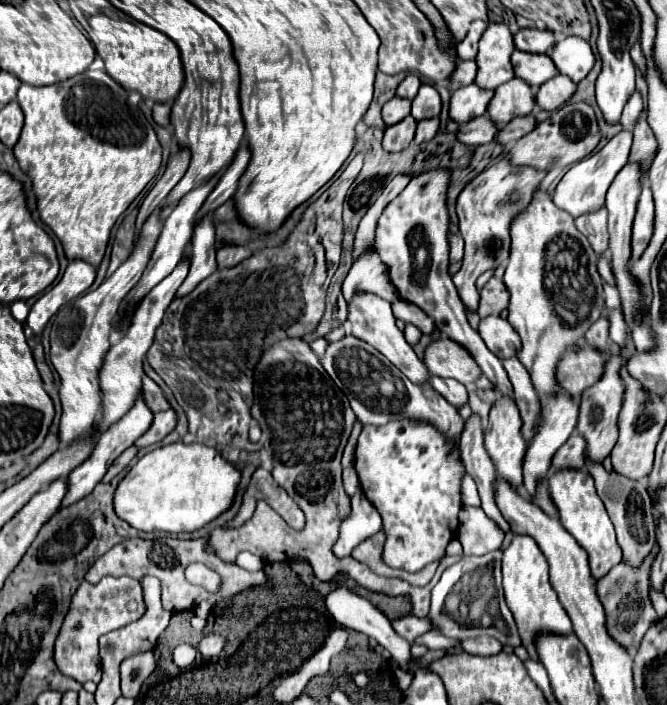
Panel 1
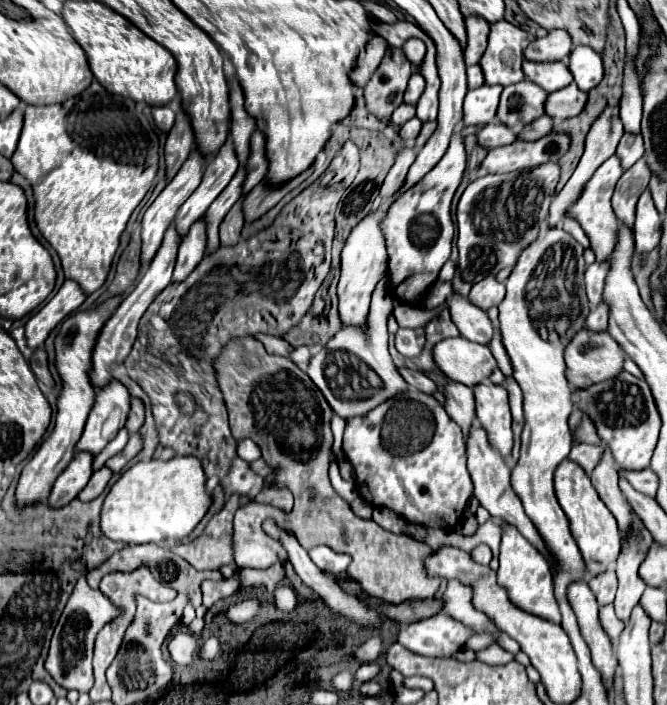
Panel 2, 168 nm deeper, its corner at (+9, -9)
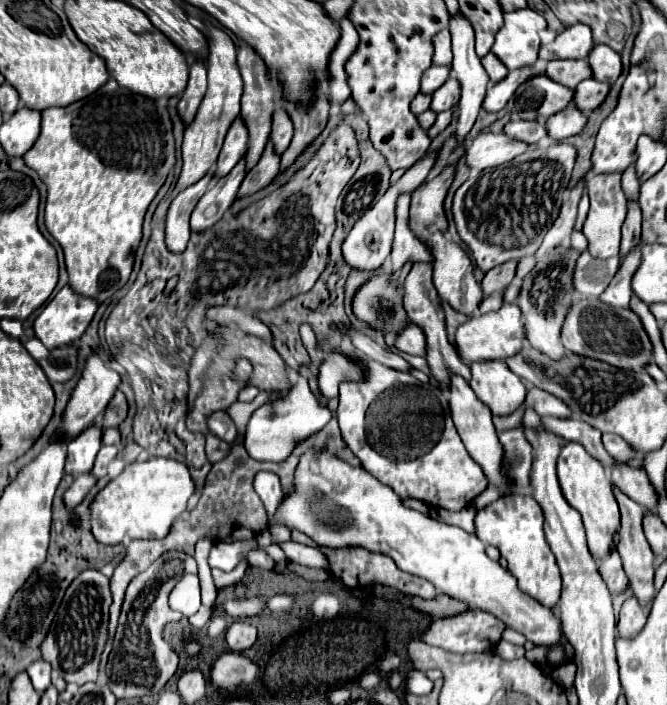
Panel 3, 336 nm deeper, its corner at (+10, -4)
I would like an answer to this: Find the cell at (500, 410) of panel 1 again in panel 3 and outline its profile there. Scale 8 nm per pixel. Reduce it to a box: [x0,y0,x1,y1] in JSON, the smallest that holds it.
[471,360,527,414]

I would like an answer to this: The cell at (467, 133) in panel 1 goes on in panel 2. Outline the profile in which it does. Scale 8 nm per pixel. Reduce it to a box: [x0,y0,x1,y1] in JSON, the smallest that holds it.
[476,123,516,149]

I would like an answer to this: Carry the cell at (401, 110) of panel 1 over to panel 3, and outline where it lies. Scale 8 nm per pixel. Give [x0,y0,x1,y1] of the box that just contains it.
[411,92,431,114]

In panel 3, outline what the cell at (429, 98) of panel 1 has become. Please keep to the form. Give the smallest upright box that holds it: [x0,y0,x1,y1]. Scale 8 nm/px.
[431,80,461,112]

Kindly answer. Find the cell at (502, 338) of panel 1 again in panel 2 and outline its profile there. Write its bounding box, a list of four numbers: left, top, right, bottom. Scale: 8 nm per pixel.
[448,295,494,345]

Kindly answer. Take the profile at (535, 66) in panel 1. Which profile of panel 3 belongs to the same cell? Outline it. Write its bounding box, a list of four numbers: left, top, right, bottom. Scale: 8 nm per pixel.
[547,60,593,88]

